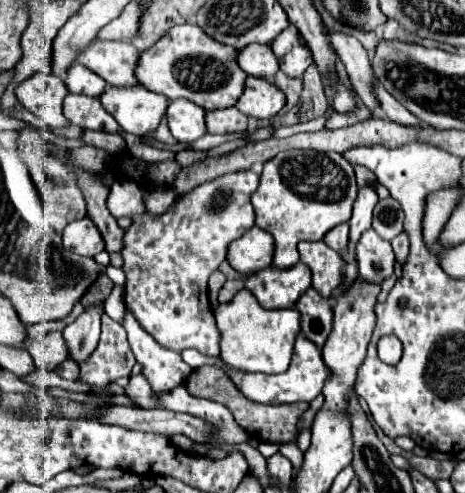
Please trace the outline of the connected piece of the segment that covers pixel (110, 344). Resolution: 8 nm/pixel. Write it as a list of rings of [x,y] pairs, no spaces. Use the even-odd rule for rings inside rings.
[[[102,314],[102,336],[90,358],[80,362],[80,380],[88,384],[108,386],[118,376],[130,376],[136,364],[126,340],[126,330],[110,316]]]

